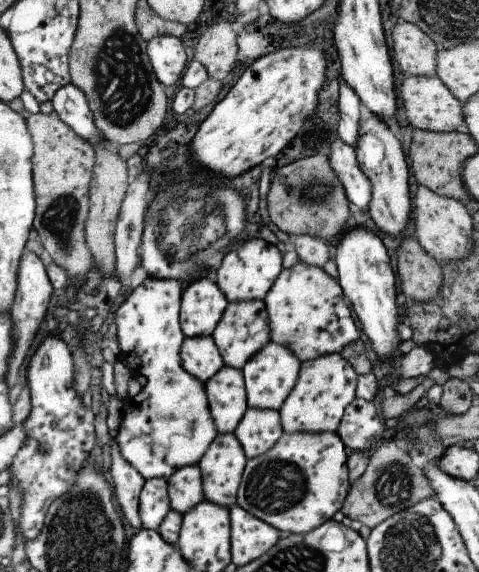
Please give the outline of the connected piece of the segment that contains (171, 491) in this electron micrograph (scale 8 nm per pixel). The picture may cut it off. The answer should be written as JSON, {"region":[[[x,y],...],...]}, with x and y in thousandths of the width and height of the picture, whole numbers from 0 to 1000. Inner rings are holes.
{"region":[[[409,811],[380,815],[349,837],[355,888],[378,899],[426,872],[420,827]]]}

